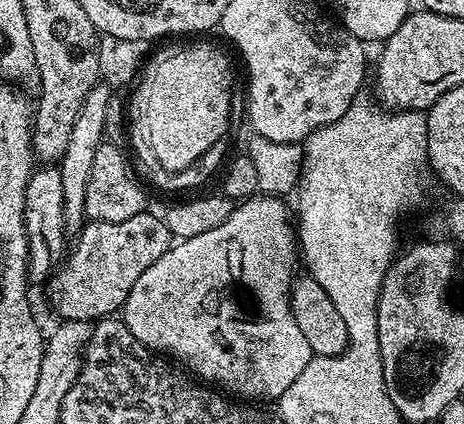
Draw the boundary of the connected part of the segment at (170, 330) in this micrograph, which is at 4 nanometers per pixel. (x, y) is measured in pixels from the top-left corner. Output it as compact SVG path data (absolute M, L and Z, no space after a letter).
M256 194L250 200L236 203L232 207L229 218L225 218L221 226L213 226L213 230L205 230L205 234L197 234L188 240L172 243L171 249L161 254L161 258L157 258L157 262L153 262L153 266L149 266L149 270L145 270L141 278L137 278L133 290L129 290L129 298L123 303L121 319L125 322L125 326L129 326L133 338L137 338L137 342L150 348L152 353L166 354L172 361L180 360L180 362L175 362L182 365L192 377L216 389L226 390L247 402L278 401L279 396L285 394L289 386L293 386L293 382L301 375L301 370L309 366L313 355L309 341L301 335L301 329L297 326L297 318L293 318L291 309L291 285L296 275L295 264L297 268L297 228L293 223L292 209L291 212L287 209L287 203L286 199L278 196Z

